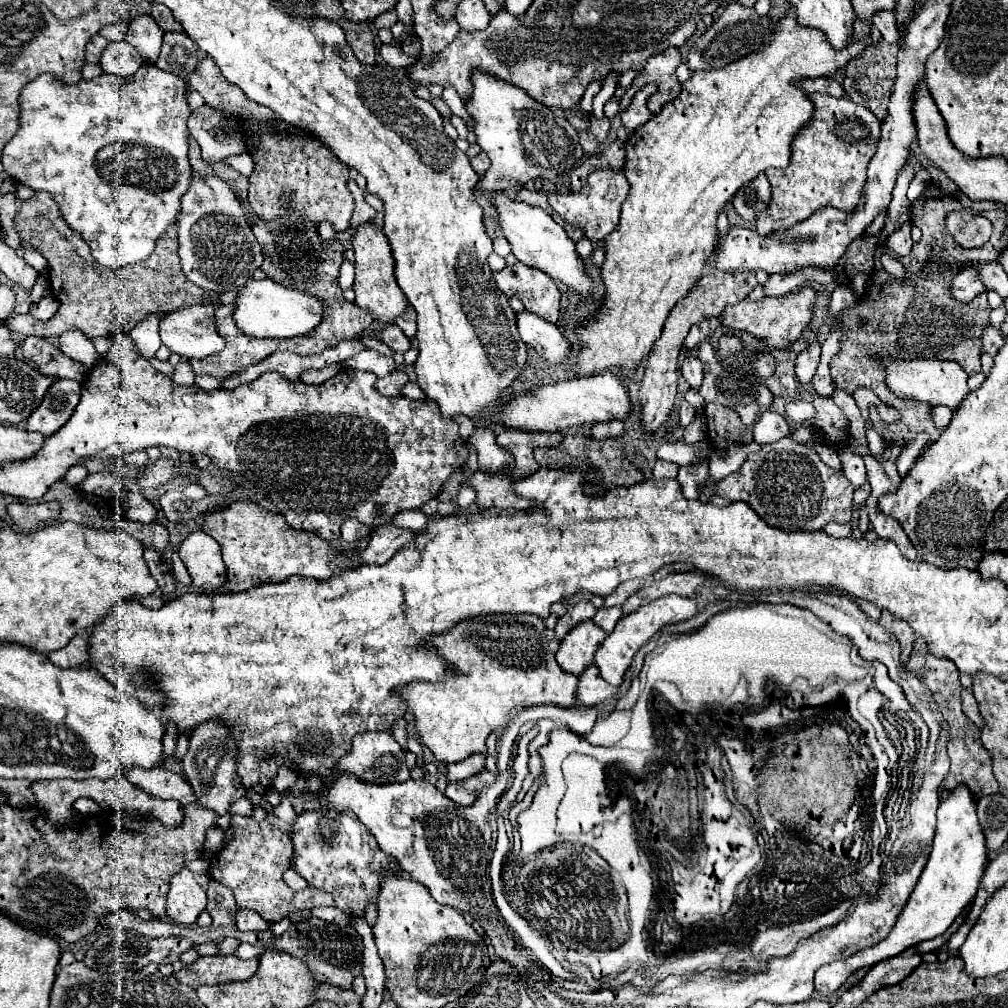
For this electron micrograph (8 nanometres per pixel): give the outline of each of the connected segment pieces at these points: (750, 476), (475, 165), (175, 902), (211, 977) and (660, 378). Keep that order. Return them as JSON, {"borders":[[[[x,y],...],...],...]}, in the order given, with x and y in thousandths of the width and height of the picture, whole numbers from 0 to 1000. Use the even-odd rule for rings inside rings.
{"borders":[[[[778,434],[766,441],[756,441],[752,449],[744,449],[738,461],[698,485],[700,493],[714,491],[724,497],[742,499],[756,517],[778,527],[812,527],[819,519],[841,519],[845,511],[847,483],[835,467],[815,459],[812,449],[786,434]]],[[[476,150],[470,158],[466,158],[466,164],[468,164],[468,168],[470,168],[474,174],[480,174],[480,172],[484,170],[484,166],[486,166],[484,154],[482,154],[480,150]]],[[[187,862],[177,864],[169,872],[165,908],[177,918],[194,916],[196,908],[204,902],[206,876],[208,872],[202,864],[198,866],[190,866]]],[[[233,947],[197,948],[194,955],[185,957],[173,969],[187,979],[218,977],[226,973],[242,973],[256,961],[256,951],[238,951]]],[[[706,267],[702,273],[694,275],[692,281],[688,283],[688,287],[679,297],[675,297],[673,303],[665,309],[665,313],[663,313],[663,316],[659,320],[657,334],[649,340],[649,344],[647,344],[647,348],[643,352],[643,360],[641,360],[637,384],[633,388],[633,400],[637,404],[637,408],[635,408],[635,424],[639,426],[641,432],[647,432],[657,422],[661,422],[663,416],[665,416],[665,408],[669,406],[669,400],[671,400],[673,352],[675,352],[677,340],[679,340],[685,324],[687,322],[692,322],[698,316],[712,314],[720,303],[728,303],[730,299],[740,297],[742,291],[750,283],[752,283],[752,279],[750,279],[750,273],[746,269],[716,271],[716,269]]]]}

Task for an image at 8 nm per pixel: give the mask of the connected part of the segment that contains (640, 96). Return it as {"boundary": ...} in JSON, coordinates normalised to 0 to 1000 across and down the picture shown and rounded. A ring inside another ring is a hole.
{"boundary":[[[651,82],[647,84],[639,84],[631,94],[629,94],[629,100],[627,100],[627,104],[615,114],[617,116],[617,122],[623,126],[623,128],[633,128],[635,124],[639,124],[645,116],[647,116],[647,112],[645,112],[645,108],[643,108],[643,98],[645,98],[645,94],[649,94],[651,92]]]}

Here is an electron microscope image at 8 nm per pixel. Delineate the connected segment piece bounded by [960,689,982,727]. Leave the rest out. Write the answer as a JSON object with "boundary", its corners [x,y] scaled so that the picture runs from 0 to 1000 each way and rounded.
{"boundary":[[[956,684],[952,695],[954,695],[954,705],[956,705],[956,709],[960,709],[966,719],[974,721],[974,709],[972,709],[972,705],[970,705],[970,697],[968,697],[968,693],[966,693],[966,689],[964,689],[964,684]]]}

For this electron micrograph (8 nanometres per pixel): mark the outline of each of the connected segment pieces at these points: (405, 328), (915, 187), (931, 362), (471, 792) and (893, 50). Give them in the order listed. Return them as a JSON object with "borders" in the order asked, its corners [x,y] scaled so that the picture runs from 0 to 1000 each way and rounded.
{"borders":[[[[405,303],[403,309],[397,314],[393,314],[391,318],[405,336],[411,336],[411,332],[413,332],[413,310],[409,303]]],[[[915,168],[915,170],[907,176],[907,180],[903,182],[903,186],[901,186],[901,199],[907,201],[909,195],[913,195],[913,191],[919,188],[921,182],[923,182],[923,174],[921,174],[919,168]]],[[[881,356],[875,358],[879,368],[879,382],[893,396],[909,396],[923,402],[937,402],[944,408],[950,406],[952,398],[960,392],[960,372],[946,358],[929,358],[929,356]]],[[[480,763],[480,765],[468,769],[468,771],[460,773],[460,775],[444,777],[440,789],[442,789],[444,793],[448,793],[450,797],[462,801],[462,799],[468,799],[468,795],[472,793],[472,787],[474,787],[480,779],[484,779],[484,777],[488,777],[488,775],[492,775],[492,769]]],[[[877,39],[871,41],[871,45],[861,45],[857,49],[857,53],[851,59],[845,59],[839,66],[837,66],[837,80],[835,86],[839,90],[839,94],[849,100],[851,104],[857,104],[859,108],[863,108],[873,120],[879,118],[881,112],[881,98],[885,94],[887,88],[887,80],[889,80],[889,55],[891,55],[891,45],[879,43]]]]}

